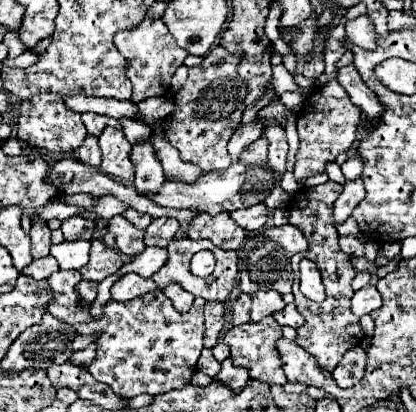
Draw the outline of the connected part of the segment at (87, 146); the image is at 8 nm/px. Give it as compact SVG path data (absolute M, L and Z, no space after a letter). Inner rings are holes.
M86 136L86 140L82 142L82 148L76 148L72 152L72 156L76 160L82 160L84 164L90 164L90 166L96 166L98 168L100 166L100 158L102 158L100 148L98 148L98 138Z

